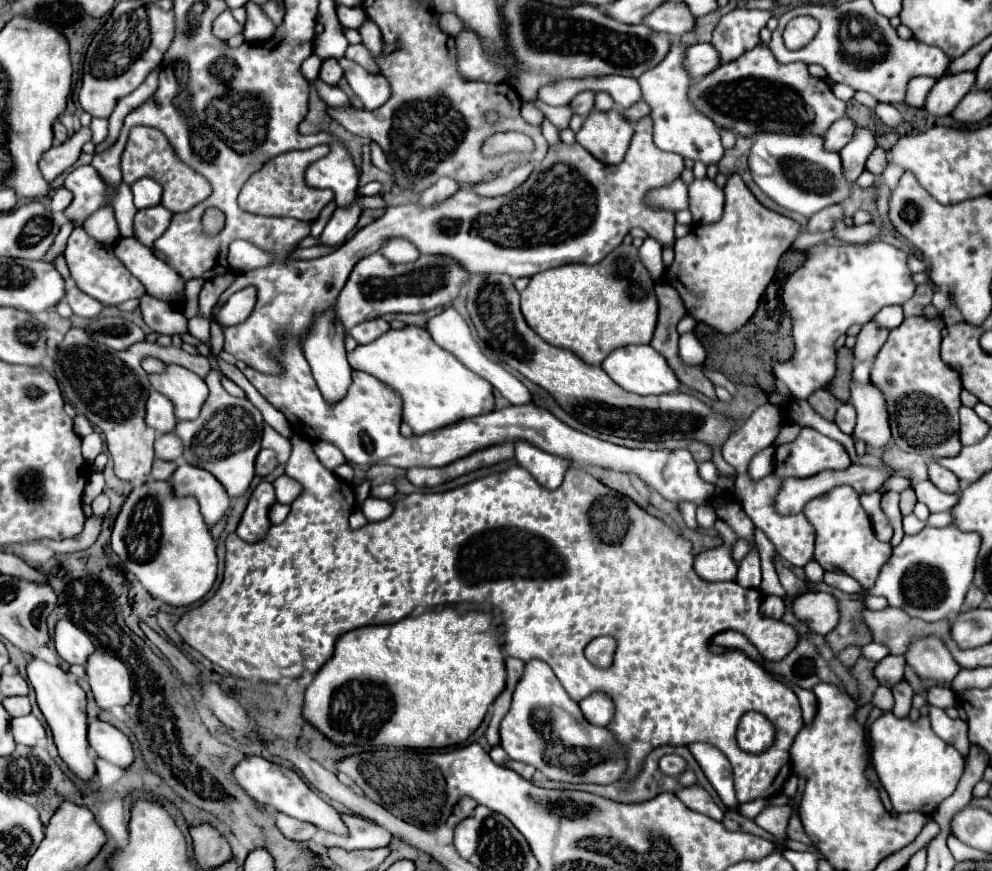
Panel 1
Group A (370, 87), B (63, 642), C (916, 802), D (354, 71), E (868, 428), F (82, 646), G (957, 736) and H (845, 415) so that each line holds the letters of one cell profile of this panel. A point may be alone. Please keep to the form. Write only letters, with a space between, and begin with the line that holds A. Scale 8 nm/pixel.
A D
B F
C
E
G
H

